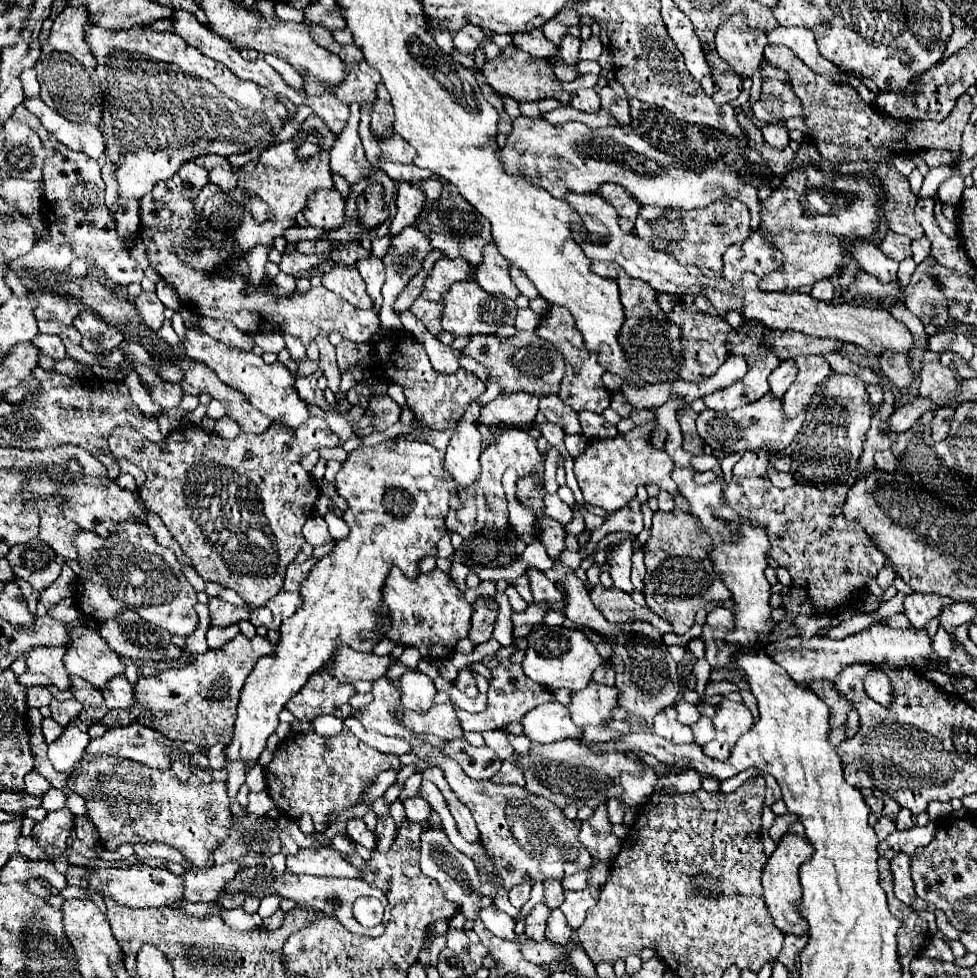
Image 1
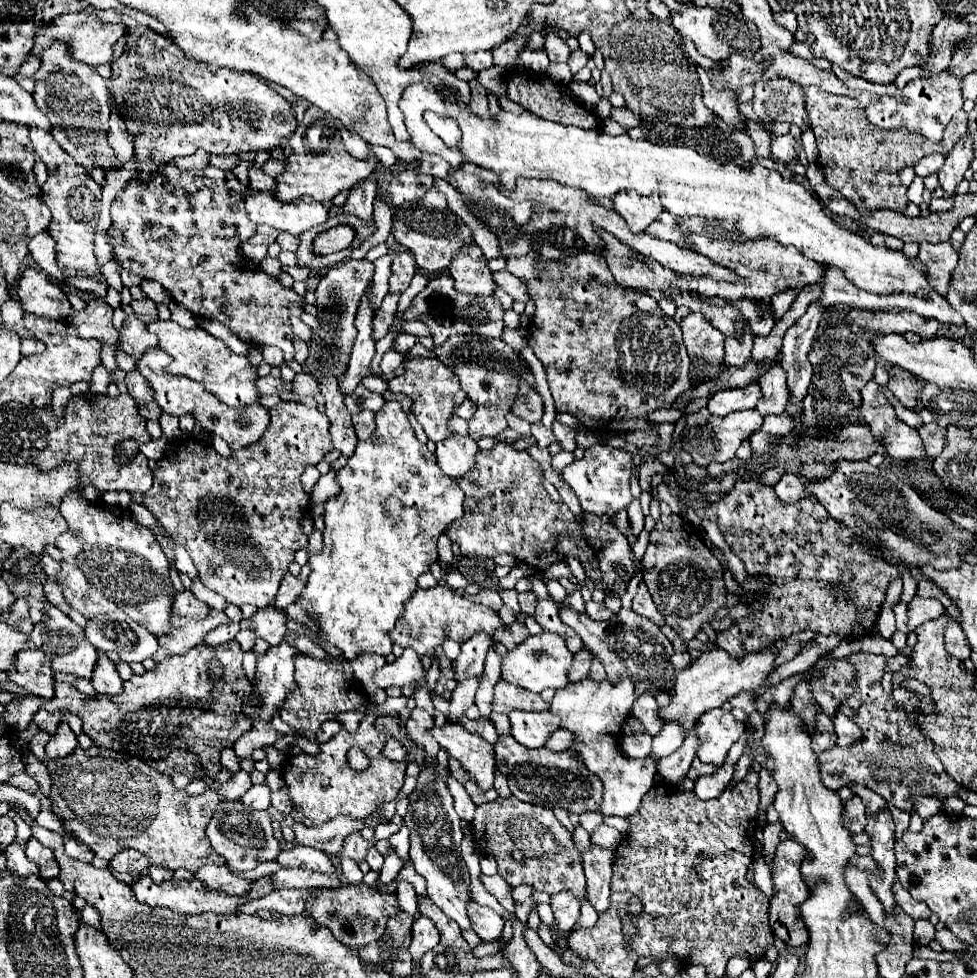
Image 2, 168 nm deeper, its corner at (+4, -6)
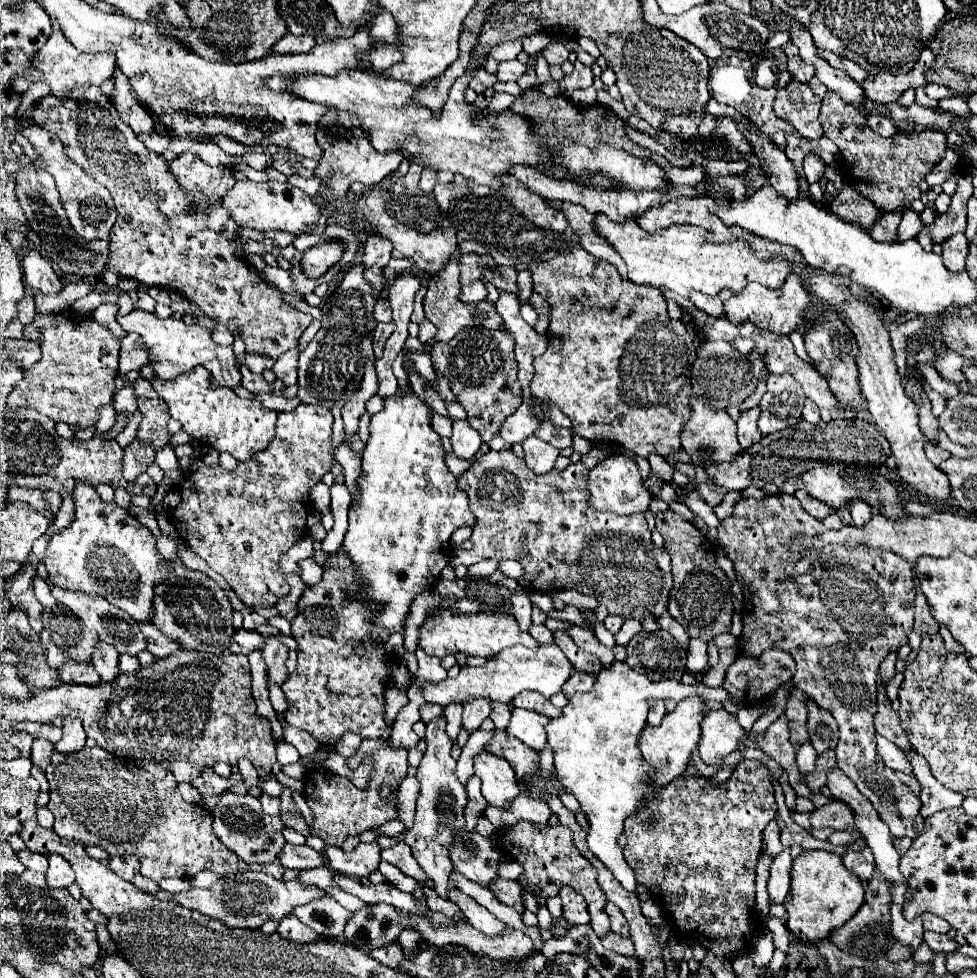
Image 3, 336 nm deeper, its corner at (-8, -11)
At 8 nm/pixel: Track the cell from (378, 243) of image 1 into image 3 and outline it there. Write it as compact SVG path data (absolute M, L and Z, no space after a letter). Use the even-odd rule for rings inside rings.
M379 300L379 302L375 304L373 314L375 314L375 320L377 320L377 322L391 322L391 308L389 308L389 302L387 302L387 300Z

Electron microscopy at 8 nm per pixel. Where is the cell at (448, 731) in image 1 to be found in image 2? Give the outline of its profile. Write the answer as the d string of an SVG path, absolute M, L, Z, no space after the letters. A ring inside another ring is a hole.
M445 723L443 727L435 725L431 729L431 735L441 747L449 751L451 757L461 761L471 781L475 781L485 791L493 787L495 755L493 747L485 739L465 731L457 723Z

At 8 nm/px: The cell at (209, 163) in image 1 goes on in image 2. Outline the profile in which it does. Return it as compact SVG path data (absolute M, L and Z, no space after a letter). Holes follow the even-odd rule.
M197 151L189 157L183 157L183 159L177 159L175 165L179 169L205 169L209 165L209 155L205 151Z

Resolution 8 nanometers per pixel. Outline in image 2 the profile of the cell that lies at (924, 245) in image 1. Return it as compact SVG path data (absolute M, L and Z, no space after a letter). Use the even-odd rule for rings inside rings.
M921 243L917 259L927 267L927 279L931 279L935 291L945 295L949 289L951 271L957 267L957 251L951 243Z

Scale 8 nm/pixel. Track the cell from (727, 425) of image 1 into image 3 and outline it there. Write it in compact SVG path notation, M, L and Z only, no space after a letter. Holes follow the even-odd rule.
M691 398L691 418L687 424L683 424L683 434L681 434L681 446L689 454L691 462L695 466L709 466L721 460L733 460L739 456L739 442L737 442L737 426L735 422L727 416L727 412L713 412L709 402L705 398Z

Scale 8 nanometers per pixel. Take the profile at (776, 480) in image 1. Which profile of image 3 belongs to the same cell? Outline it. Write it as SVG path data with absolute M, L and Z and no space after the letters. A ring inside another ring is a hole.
M797 490L795 498L801 502L801 506L805 508L805 512L809 512L813 518L827 518L833 508L827 508L827 504L823 504L821 500L811 500L811 496L807 496L807 490Z

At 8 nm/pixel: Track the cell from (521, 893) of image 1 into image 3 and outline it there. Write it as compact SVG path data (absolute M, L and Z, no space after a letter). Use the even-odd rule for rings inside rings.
M463 828L463 840L451 844L451 864L455 864L455 872L483 886L497 876L499 858L501 850L495 848L489 838L481 836L477 828Z

